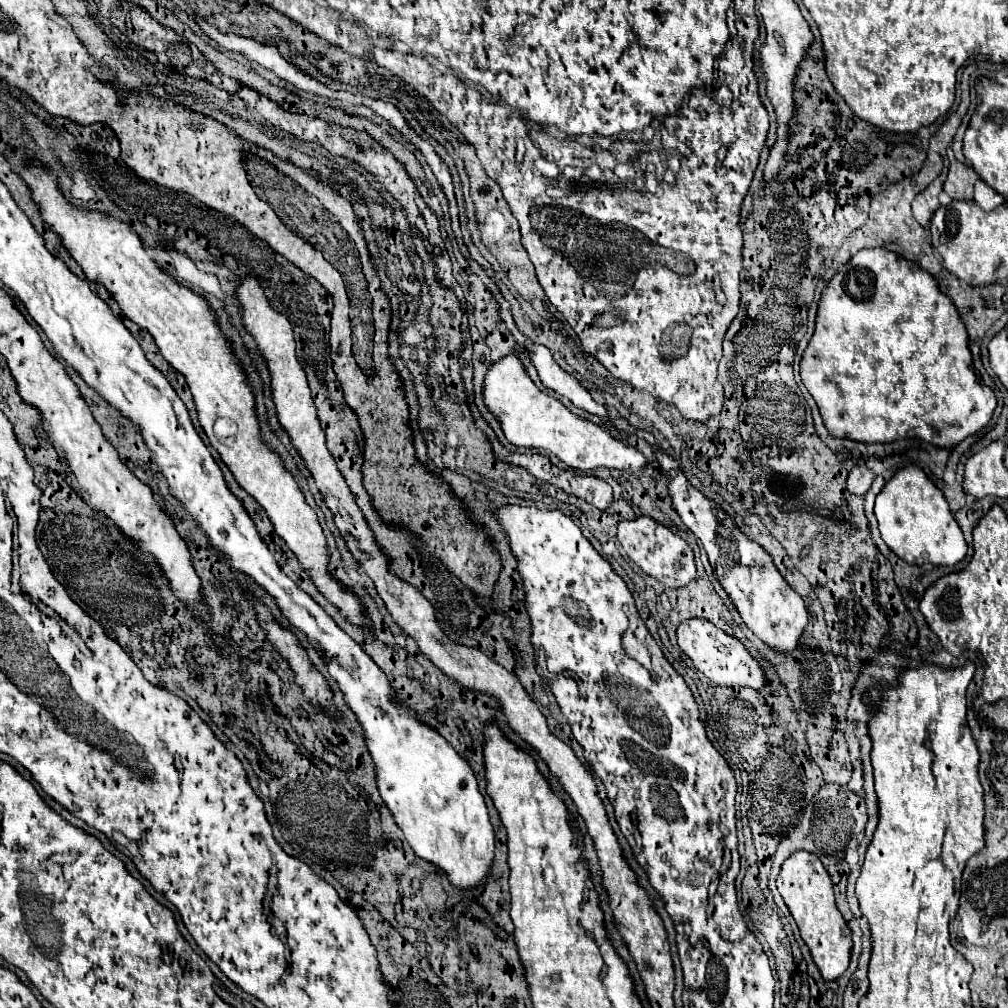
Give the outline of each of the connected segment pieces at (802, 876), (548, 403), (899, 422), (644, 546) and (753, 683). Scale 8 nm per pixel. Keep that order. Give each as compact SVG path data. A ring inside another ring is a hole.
M809 851L793 853L781 867L781 873L777 877L777 889L779 889L785 905L789 907L793 919L797 921L801 937L807 943L811 957L813 957L815 965L819 967L823 979L833 981L839 975L843 975L849 967L849 953L853 947L851 929L847 927L845 919L841 917L841 913L835 907L831 877L827 875L823 863ZM807 887L809 887L809 891L807 891ZM811 911L815 911L815 915L817 915L815 919L811 917L813 915Z
M515 355L501 357L485 373L483 403L497 417L511 445L527 449L539 447L551 451L573 469L591 471L597 467L613 467L633 473L647 465L647 459L635 447L613 439L599 425L573 415L559 399L539 391L529 379L523 363Z
M883 247L877 249L861 249L857 255L853 255L847 263L845 263L837 275L829 281L827 289L823 291L823 297L819 301L819 309L817 309L817 319L815 319L815 333L803 353L803 361L801 361L801 379L803 385L809 389L809 393L813 395L823 423L829 429L829 433L833 437L845 437L851 441L863 441L863 443L891 443L897 439L909 439L909 437L917 437L923 439L935 447L941 449L953 449L957 443L961 443L965 437L981 431L995 407L997 407L997 397L995 393L981 381L981 377L975 373L973 367L973 355L969 351L969 335L967 329L953 305L953 301L941 293L941 289L937 287L937 281L921 271L915 263L903 259L897 253L891 253Z
M651 517L620 522L617 539L625 553L641 567L641 571L657 579L665 587L685 587L695 577L695 561L691 547L679 535L671 533L667 527L659 525Z
M687 619L677 627L677 645L679 649L695 663L695 667L711 679L715 685L721 687L753 687L759 689L765 683L763 669L757 665L757 661L745 651L743 643L739 643L735 637L727 635L725 631L717 629L711 621L705 619Z

